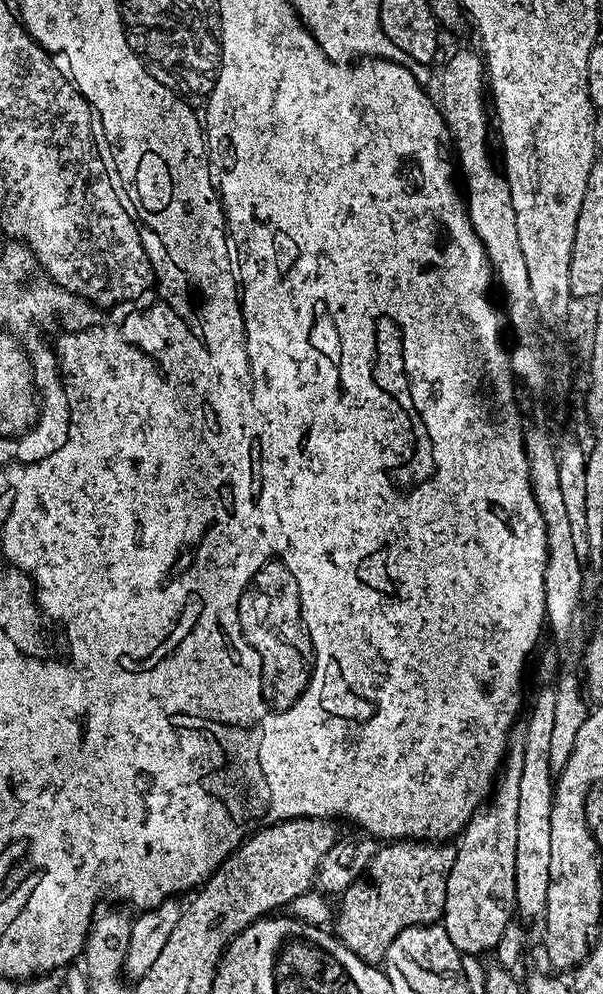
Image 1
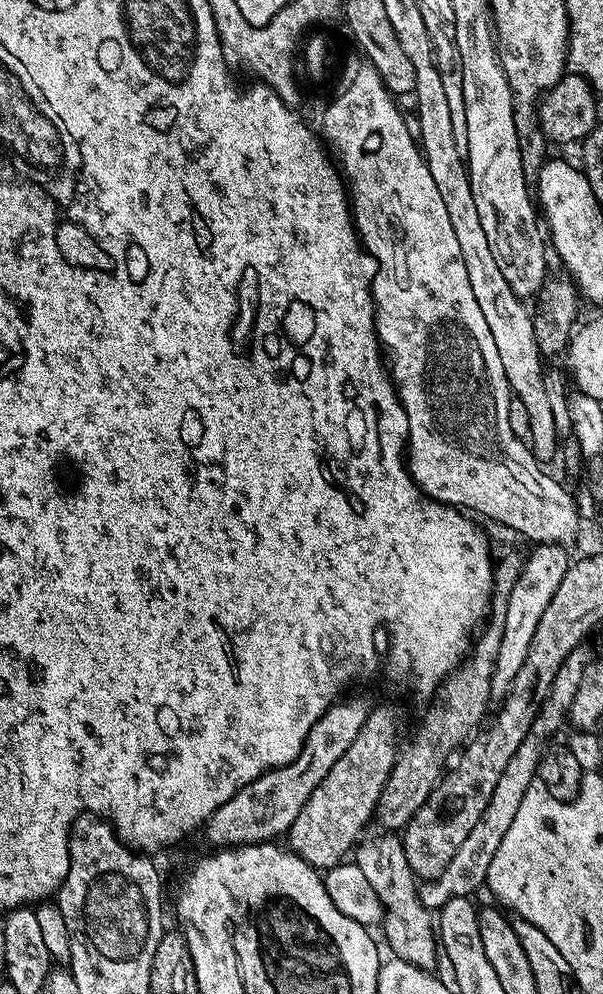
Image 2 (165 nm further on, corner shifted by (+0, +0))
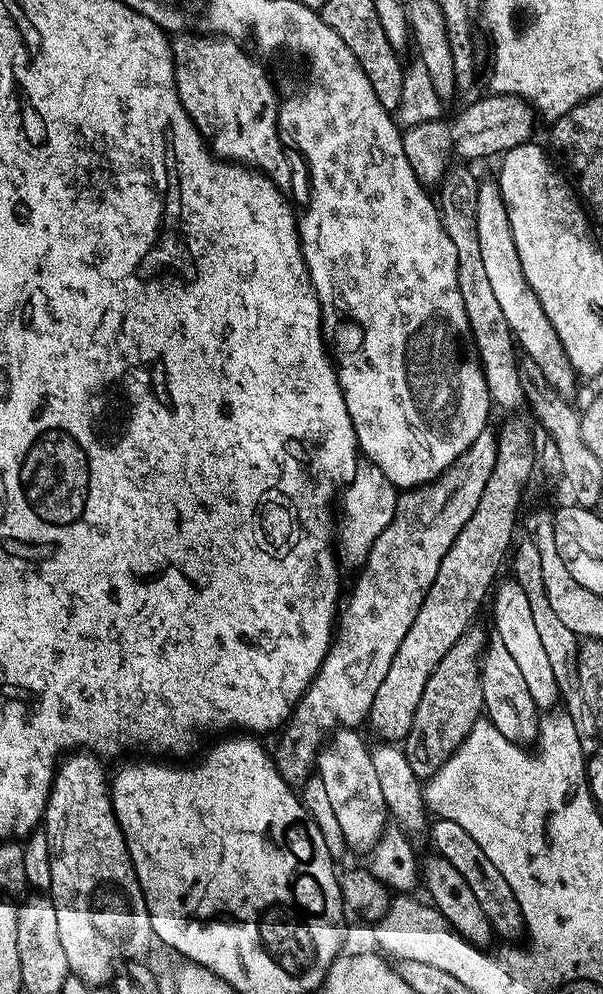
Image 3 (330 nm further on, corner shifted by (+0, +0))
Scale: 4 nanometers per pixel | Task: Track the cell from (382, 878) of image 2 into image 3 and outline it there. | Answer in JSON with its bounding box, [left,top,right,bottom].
[315,727,388,854]

